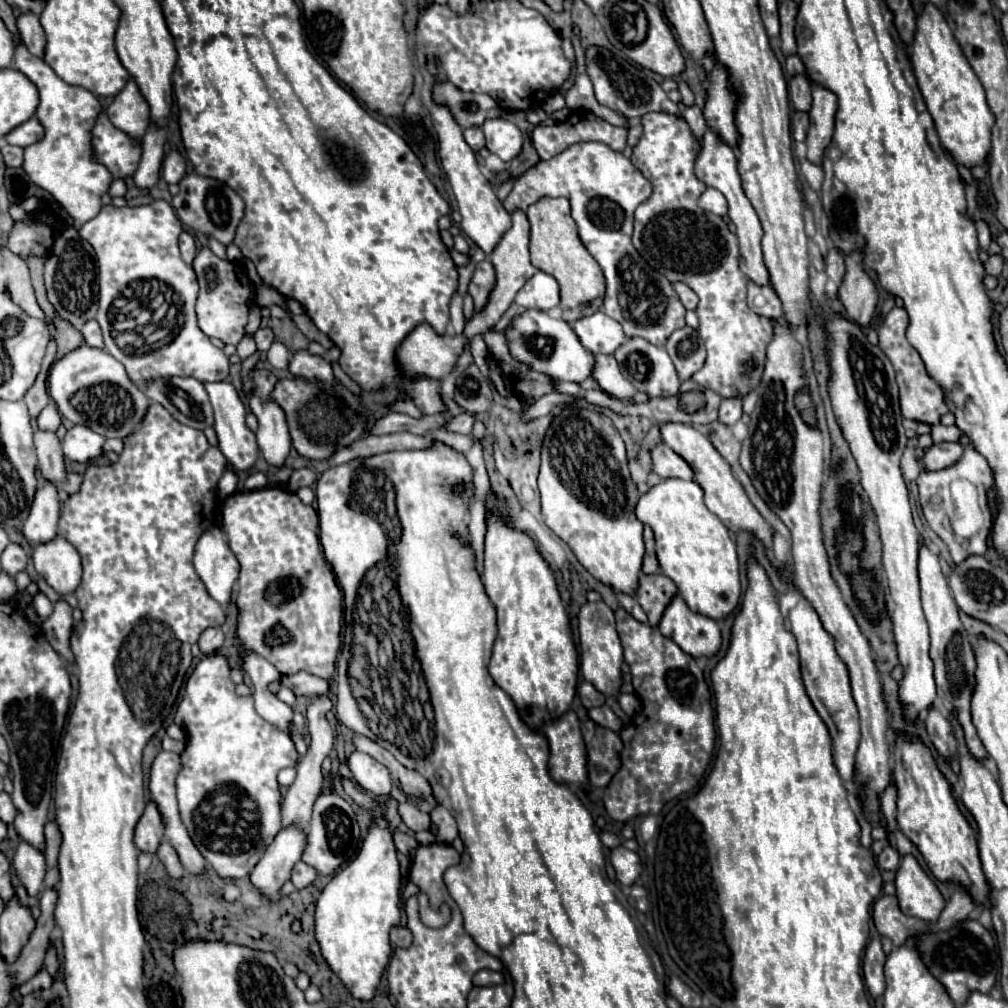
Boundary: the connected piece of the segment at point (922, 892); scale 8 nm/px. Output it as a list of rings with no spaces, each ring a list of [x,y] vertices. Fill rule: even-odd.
[[[912,854],[902,858],[902,864],[896,872],[896,896],[904,914],[926,922],[936,922],[944,910],[944,898],[940,890]]]

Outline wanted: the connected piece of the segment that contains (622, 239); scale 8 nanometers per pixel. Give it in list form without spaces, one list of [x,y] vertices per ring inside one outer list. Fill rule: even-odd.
[[[580,142],[550,160],[542,160],[524,172],[508,194],[504,208],[508,214],[526,210],[544,196],[564,196],[570,200],[578,236],[600,264],[606,276],[606,296],[602,312],[618,320],[626,336],[640,336],[656,346],[664,346],[668,336],[684,328],[684,306],[672,284],[652,270],[632,246],[634,210],[652,194],[652,184],[622,154],[602,142]]]

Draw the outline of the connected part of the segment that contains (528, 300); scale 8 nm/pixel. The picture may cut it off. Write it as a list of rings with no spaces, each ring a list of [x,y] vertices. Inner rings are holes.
[[[538,270],[516,294],[514,300],[522,308],[536,308],[536,310],[552,310],[558,306],[558,282],[550,276]]]

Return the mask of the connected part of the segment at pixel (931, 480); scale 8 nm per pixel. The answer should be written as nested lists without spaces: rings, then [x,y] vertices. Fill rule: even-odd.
[[[972,446],[964,448],[964,456],[950,468],[938,472],[922,472],[916,480],[920,504],[930,528],[944,540],[952,560],[958,564],[972,554],[984,554],[992,528],[992,512],[988,508],[988,488],[994,478],[986,458]]]

